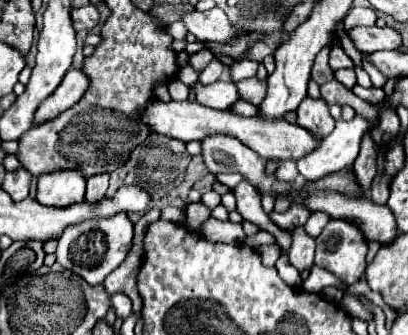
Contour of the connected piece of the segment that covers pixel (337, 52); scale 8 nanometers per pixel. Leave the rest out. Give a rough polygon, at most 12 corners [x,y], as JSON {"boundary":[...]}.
{"boundary":[[333,36],[331,70],[353,68],[353,60],[343,52],[341,42]]}

